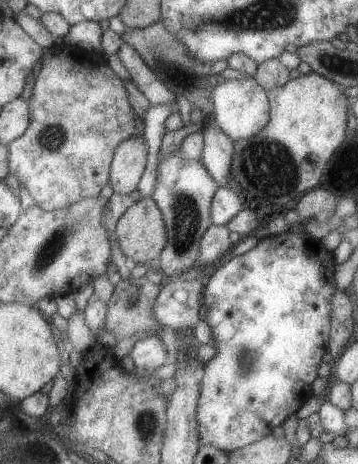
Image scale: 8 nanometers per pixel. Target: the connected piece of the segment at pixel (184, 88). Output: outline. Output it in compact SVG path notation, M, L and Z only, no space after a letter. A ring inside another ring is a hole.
M158 20L145 28L128 28L120 36L128 42L146 62L146 65L158 76L158 79L176 96L184 94L186 99L196 108L200 109L203 116L213 113L212 92L215 84L223 81L220 75L210 75L212 65L204 62L198 63L187 50L187 47L173 36L162 20Z

